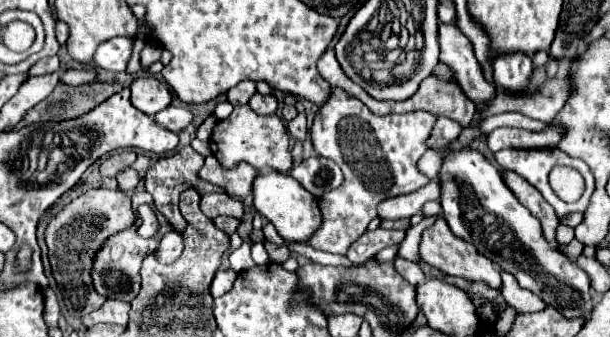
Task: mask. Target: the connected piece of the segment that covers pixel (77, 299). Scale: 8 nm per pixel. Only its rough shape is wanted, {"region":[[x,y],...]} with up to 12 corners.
{"region":[[89,189],[45,231],[65,307],[81,317],[107,297],[93,255],[131,225],[131,199]]}

